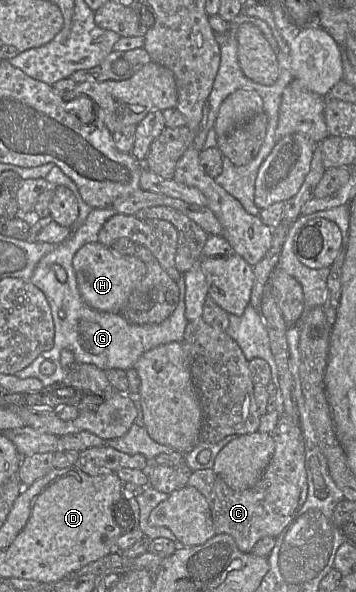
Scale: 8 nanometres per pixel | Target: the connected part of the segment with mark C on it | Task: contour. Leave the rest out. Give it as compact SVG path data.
M287 414L280 415L271 436L275 442L274 454L258 482L247 490L230 488L213 469L193 471L188 486L195 487L207 500L214 524L215 534L232 536L241 552L251 552L255 544L266 536L277 538L291 522L296 512L303 506L308 495L307 471L305 466L305 439L300 421L293 421Z

